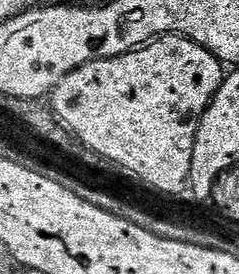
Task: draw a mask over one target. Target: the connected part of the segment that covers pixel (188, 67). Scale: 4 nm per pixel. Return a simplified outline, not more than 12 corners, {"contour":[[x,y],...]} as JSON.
{"contour":[[168,34],[76,68],[59,122],[150,190],[187,189],[223,63]]}

